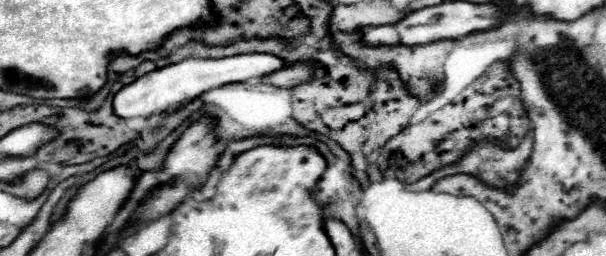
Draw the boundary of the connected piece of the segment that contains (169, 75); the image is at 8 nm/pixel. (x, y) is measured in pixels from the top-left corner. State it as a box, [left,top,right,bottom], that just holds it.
[112,53,288,119]

